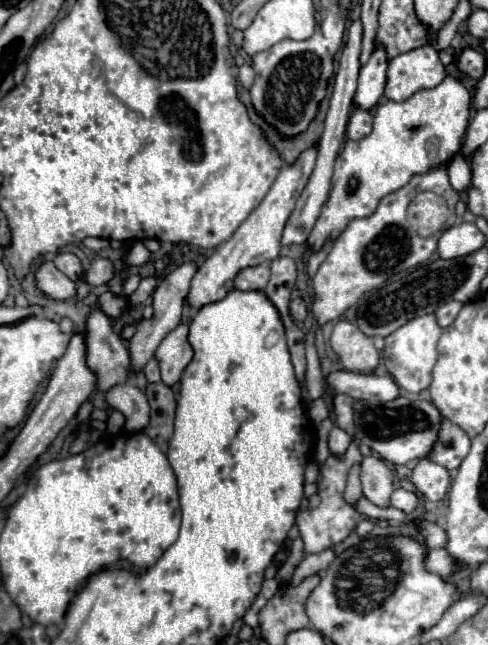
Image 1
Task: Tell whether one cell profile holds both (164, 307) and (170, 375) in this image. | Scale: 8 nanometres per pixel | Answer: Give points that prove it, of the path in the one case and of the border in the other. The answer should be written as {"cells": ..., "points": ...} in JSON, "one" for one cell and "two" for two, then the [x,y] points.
{"cells":"two","points":[[154,357],[163,338],[182,323]]}

